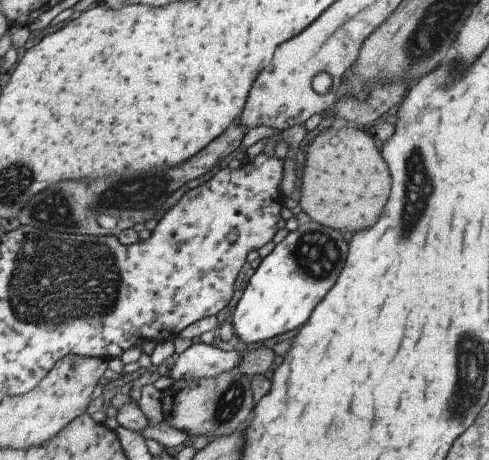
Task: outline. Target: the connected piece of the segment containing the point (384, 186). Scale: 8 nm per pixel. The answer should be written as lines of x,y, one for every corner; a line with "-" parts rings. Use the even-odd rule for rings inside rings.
338,123
332,128
325,127
308,142
306,159
302,178
300,179
300,204
302,210
316,222
336,228
340,232
358,232
362,228
374,226
380,218
384,204
388,202
390,194
390,174
386,162
382,160
376,147
374,137
370,136
364,128
352,124

